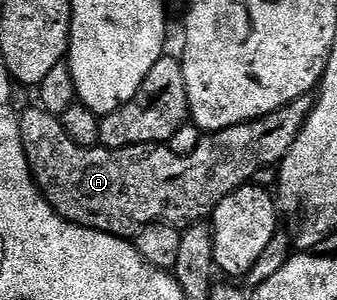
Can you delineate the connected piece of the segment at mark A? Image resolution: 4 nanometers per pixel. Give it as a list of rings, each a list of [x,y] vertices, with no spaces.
[[[309,96],[296,98],[294,102],[288,102],[283,108],[261,118],[210,133],[202,137],[195,152],[190,154],[176,154],[165,144],[128,146],[118,150],[108,150],[100,144],[80,146],[71,140],[71,136],[67,136],[58,115],[49,114],[37,104],[30,110],[20,111],[19,121],[25,155],[29,157],[33,176],[57,213],[77,226],[86,226],[129,240],[138,230],[153,222],[166,222],[178,228],[204,223],[212,215],[213,209],[227,196],[231,196],[231,192],[252,183],[259,168],[277,166],[284,160],[291,144],[295,144],[295,136],[299,136],[303,124],[313,111],[313,103],[314,99]]]

